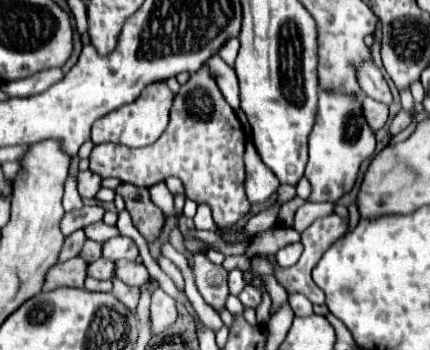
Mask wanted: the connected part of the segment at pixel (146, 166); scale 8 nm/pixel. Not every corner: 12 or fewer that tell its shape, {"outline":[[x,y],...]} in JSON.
{"outline":[[208,66],[144,148],[98,144],[90,170],[150,188],[176,176],[218,230],[250,212],[244,130]]}

